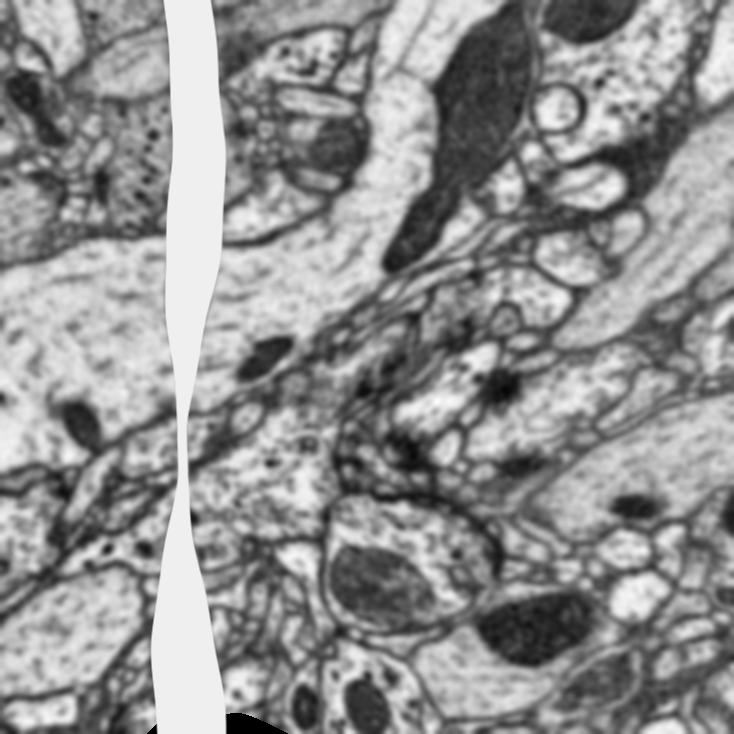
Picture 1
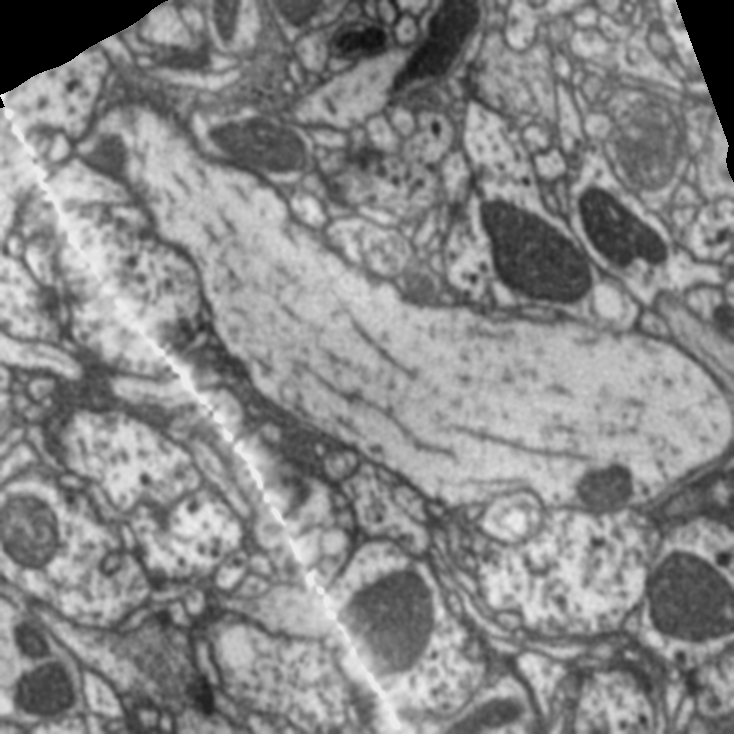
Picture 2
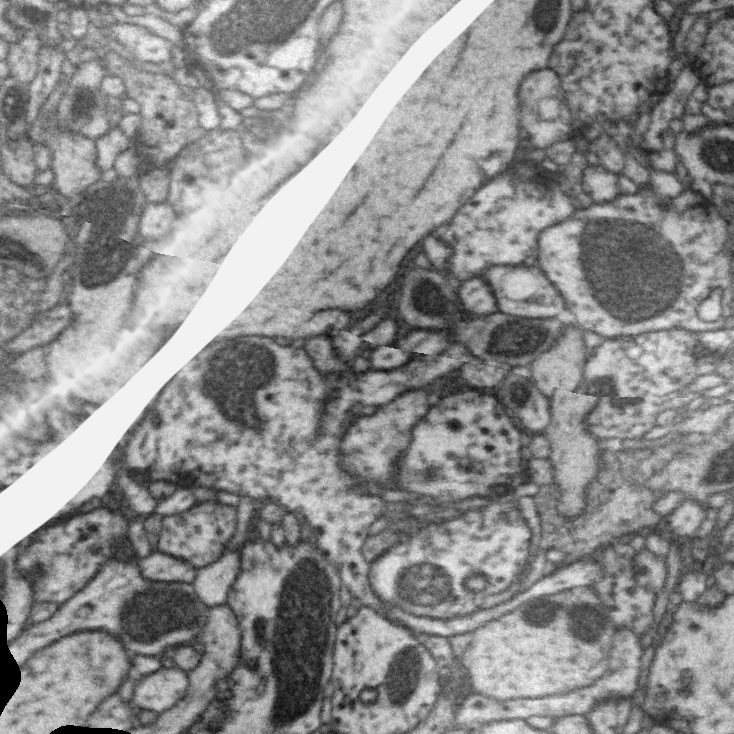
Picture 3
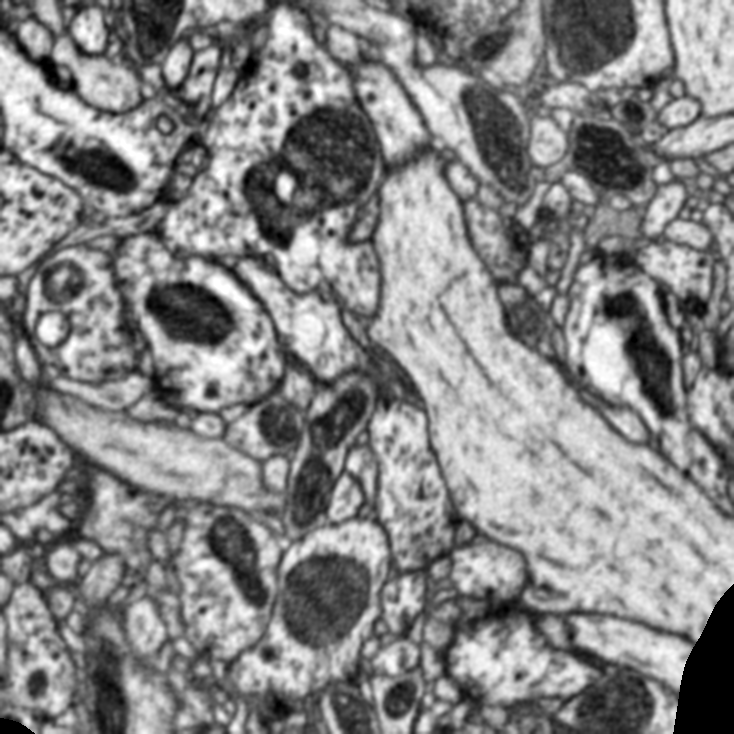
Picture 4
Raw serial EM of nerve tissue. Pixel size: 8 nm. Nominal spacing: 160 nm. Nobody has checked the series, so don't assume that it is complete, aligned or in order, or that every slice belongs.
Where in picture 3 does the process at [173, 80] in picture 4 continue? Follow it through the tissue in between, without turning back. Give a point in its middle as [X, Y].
[159, 567]

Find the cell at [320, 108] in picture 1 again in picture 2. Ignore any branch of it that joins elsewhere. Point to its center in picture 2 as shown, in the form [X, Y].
[456, 174]

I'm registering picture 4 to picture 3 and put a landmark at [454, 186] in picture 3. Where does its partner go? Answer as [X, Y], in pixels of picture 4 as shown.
[452, 456]

